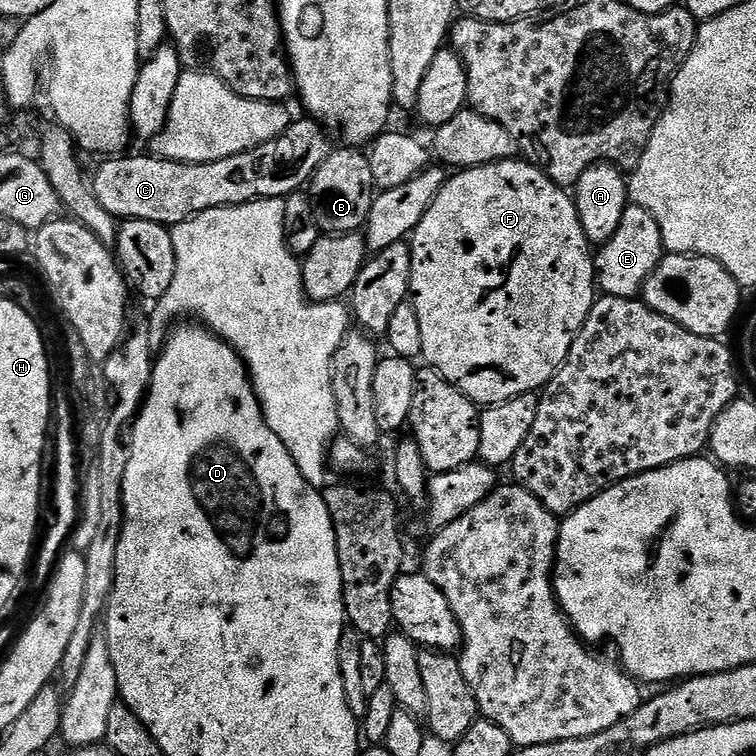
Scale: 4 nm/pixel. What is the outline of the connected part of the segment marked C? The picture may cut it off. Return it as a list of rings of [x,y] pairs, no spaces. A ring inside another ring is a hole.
[[[293,119],[281,136],[262,142],[262,146],[214,162],[183,164],[177,160],[161,160],[155,154],[120,154],[105,159],[96,176],[94,172],[98,202],[120,222],[145,220],[175,226],[206,210],[289,196],[311,181],[330,151],[329,133],[324,125],[318,120],[303,119]]]

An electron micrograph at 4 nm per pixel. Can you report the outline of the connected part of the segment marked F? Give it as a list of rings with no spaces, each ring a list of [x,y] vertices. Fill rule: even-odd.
[[[523,158],[499,160],[496,164],[487,164],[477,168],[465,168],[449,175],[442,186],[438,198],[426,210],[422,222],[412,231],[412,282],[410,302],[418,310],[418,327],[422,329],[422,356],[427,367],[440,373],[449,384],[471,398],[477,406],[501,404],[523,392],[539,393],[544,385],[549,384],[554,374],[560,369],[574,346],[574,338],[582,330],[590,310],[598,299],[596,282],[596,261],[593,245],[589,244],[578,218],[575,199],[560,185],[548,177],[543,167],[529,164]]]

